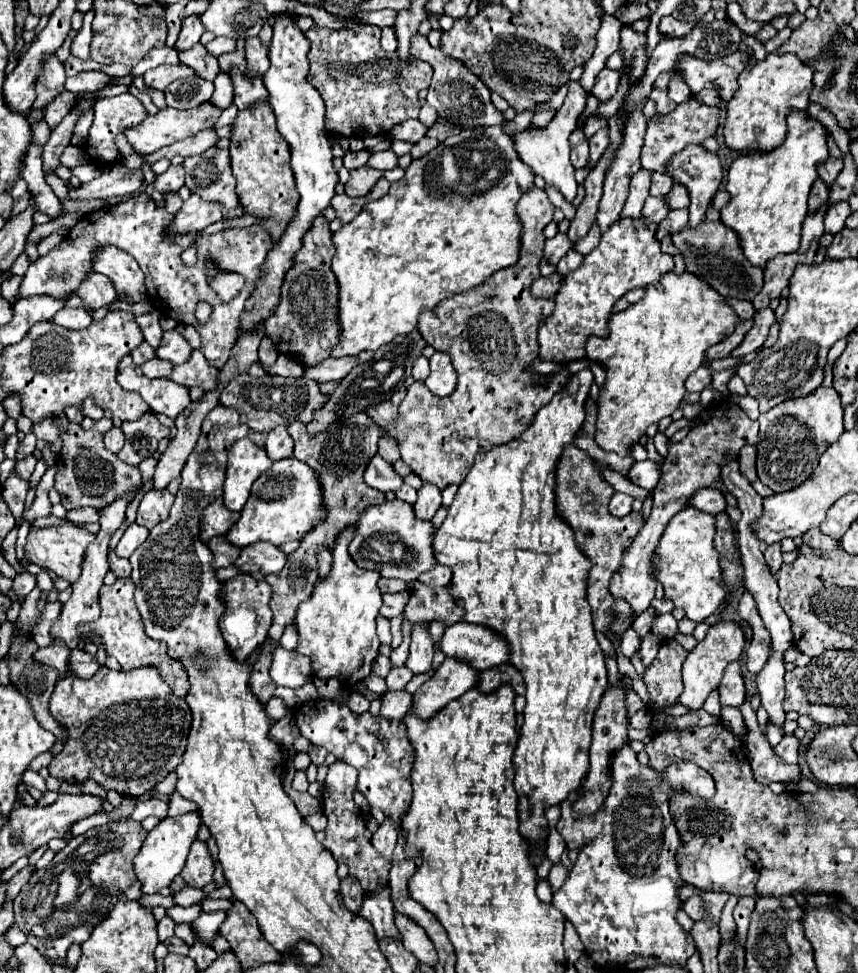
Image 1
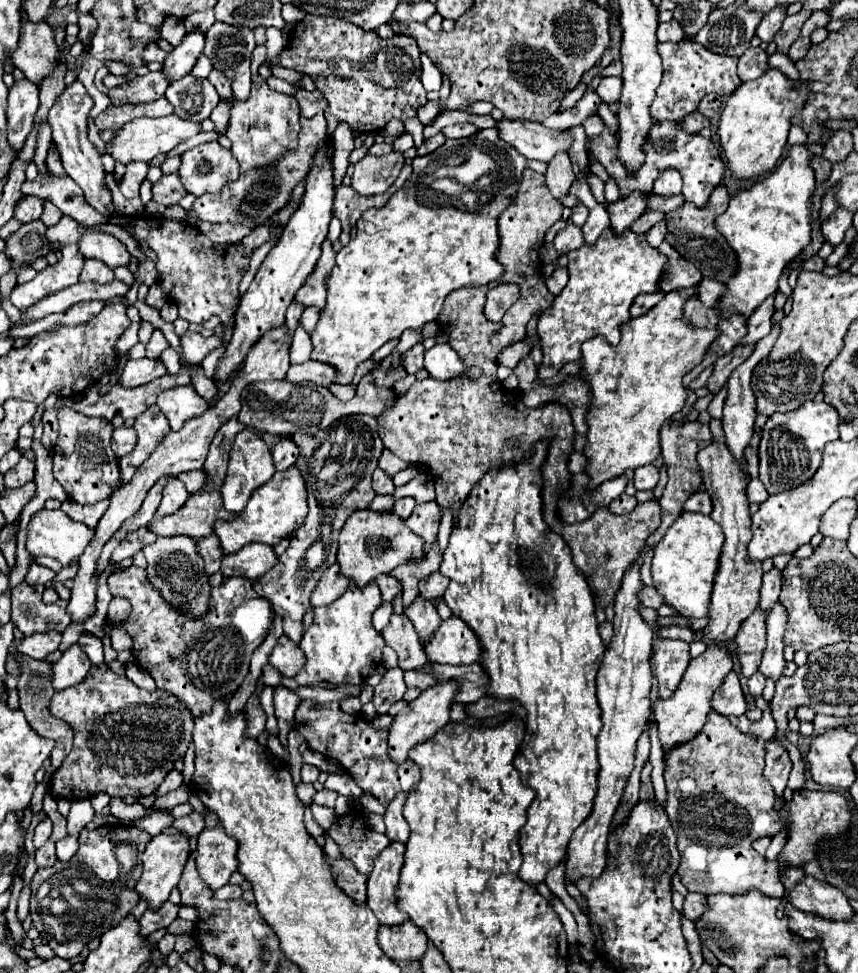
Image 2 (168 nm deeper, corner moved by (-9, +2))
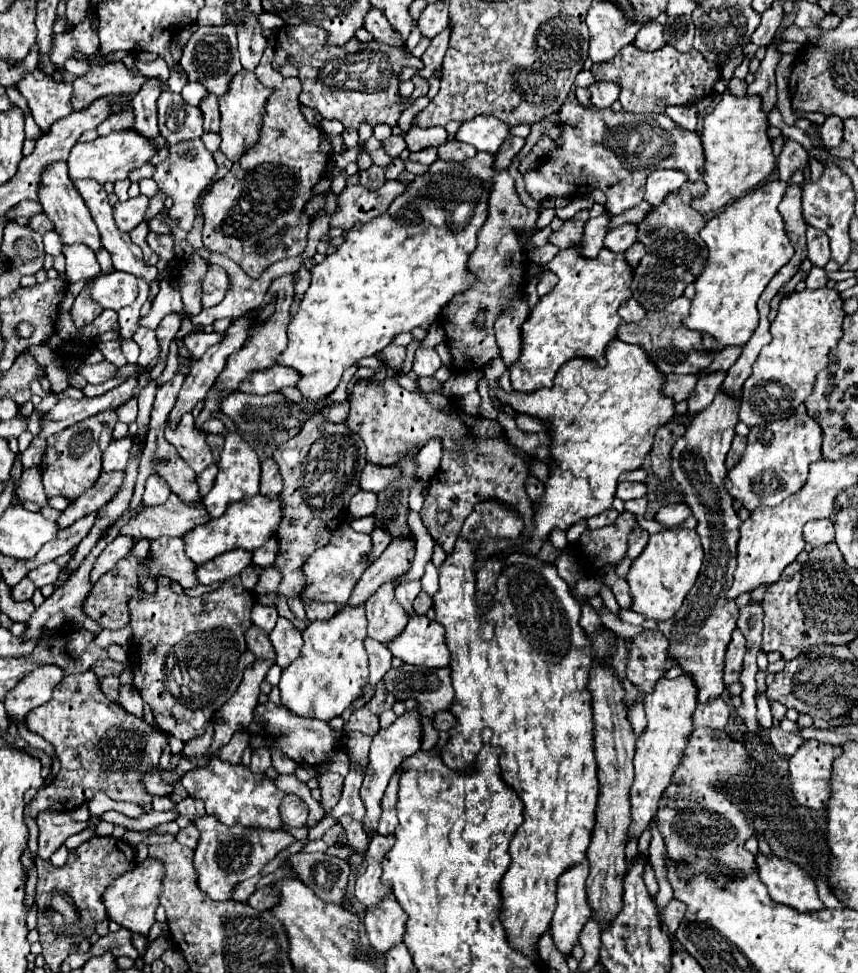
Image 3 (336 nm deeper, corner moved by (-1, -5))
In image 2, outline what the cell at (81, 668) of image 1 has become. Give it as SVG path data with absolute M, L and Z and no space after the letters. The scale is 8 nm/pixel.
M78 644L70 646L62 654L62 658L52 666L52 686L56 690L64 690L72 684L78 684L90 670L90 666L92 662L88 660L86 652L82 652Z

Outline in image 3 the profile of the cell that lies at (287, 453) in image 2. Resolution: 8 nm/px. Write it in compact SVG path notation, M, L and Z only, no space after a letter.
M268 457L262 463L262 479L260 479L260 493L268 497L278 497L282 493L282 477L278 475L278 463Z

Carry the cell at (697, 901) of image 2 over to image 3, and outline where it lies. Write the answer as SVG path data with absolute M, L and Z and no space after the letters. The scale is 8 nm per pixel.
M672 899L666 905L666 909L664 909L664 925L666 925L666 929L670 933L674 933L678 929L684 913L686 913L686 905L682 901L678 901L678 899Z

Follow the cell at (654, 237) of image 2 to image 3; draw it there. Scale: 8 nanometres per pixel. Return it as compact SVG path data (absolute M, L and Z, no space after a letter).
M634 243L624 255L626 255L626 261L628 261L632 267L636 267L636 265L640 263L640 259L646 255L646 249L642 247L642 243Z

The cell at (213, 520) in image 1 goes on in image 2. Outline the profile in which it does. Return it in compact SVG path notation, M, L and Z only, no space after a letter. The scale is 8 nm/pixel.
M218 490L194 492L188 496L184 506L174 514L160 520L152 520L146 528L158 536L210 536L216 520L232 520L236 514L222 508L222 496Z

